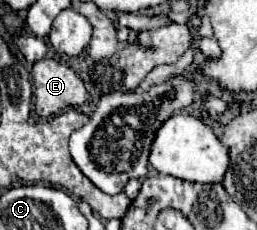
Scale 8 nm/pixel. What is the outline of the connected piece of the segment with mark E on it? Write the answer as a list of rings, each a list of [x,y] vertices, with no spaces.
[[[42,59],[32,69],[34,109],[40,117],[50,119],[66,107],[80,107],[88,91],[82,79],[66,65],[54,59]]]

